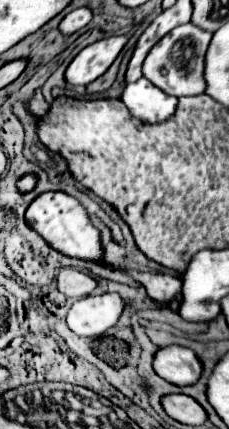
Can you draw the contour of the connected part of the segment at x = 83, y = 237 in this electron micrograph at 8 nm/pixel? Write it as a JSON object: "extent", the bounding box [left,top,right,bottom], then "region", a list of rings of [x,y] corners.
{"extent":[26,192,102,262],"region":[[[44,192],[28,206],[26,222],[30,228],[36,228],[36,232],[44,236],[44,240],[58,252],[66,256],[84,258],[84,260],[98,260],[98,262],[102,260],[102,246],[100,246],[98,230],[90,224],[84,206],[76,198],[64,192]]]}

